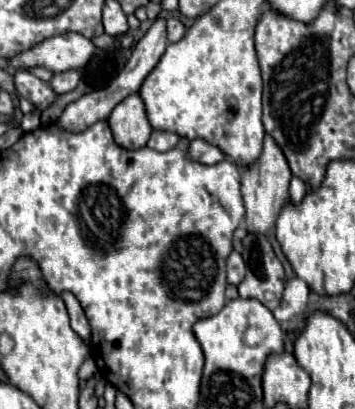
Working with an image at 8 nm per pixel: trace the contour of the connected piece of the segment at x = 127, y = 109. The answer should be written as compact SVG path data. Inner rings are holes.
M133 93L127 99L123 99L113 109L107 123L113 131L115 143L127 151L135 151L135 149L145 147L149 141L149 135L153 131L147 121L145 105L143 105L139 93Z

